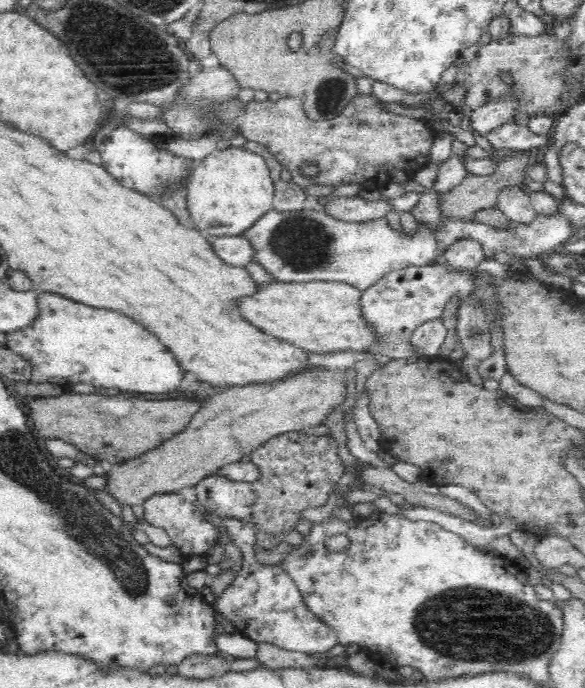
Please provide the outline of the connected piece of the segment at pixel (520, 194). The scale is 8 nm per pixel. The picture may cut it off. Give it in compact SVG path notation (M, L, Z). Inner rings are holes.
M510 184L510 186L499 187L495 203L513 222L532 222L537 215L529 193L520 185Z

